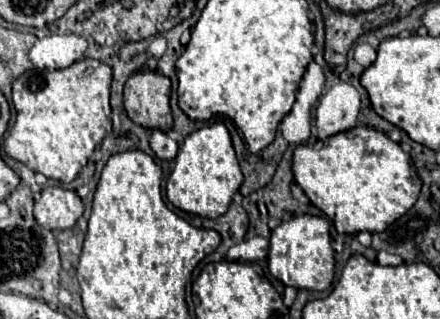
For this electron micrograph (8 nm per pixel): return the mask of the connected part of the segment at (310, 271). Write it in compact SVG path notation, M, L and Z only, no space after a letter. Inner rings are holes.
M303 214L303 216L293 216L291 220L279 224L271 232L271 248L267 262L269 262L269 272L285 286L327 290L335 276L335 252L331 248L327 218Z

